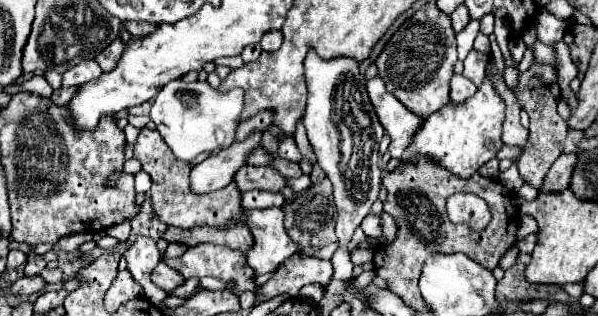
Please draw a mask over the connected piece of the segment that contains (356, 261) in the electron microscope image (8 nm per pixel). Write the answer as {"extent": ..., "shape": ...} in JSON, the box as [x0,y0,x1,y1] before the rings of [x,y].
{"extent":[351,249,374,266],"shape":[[[354,249],[351,252],[351,261],[354,266],[358,266],[373,261],[374,251],[367,249]]]}

